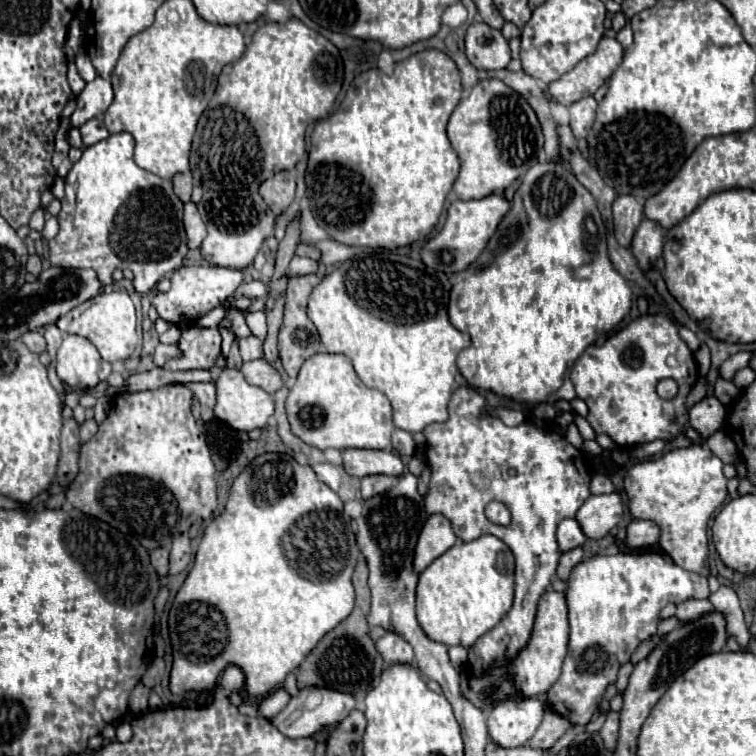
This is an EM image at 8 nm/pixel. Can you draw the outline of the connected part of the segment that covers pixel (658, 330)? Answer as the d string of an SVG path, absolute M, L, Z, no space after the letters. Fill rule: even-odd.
M646 314L632 320L626 328L618 330L600 346L588 346L586 352L572 366L572 384L576 388L576 396L582 398L588 406L588 422L596 430L596 434L608 434L618 446L634 446L642 442L654 440L670 440L678 436L688 420L688 410L684 408L684 400L698 380L698 366L694 354L688 350L686 342L680 338L678 328L674 328L672 320L664 314ZM662 378L674 378L678 384L678 396L674 400L662 400L656 394L656 384Z

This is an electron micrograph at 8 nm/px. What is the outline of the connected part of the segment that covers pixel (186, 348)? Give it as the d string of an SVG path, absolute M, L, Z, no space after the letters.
M192 328L182 332L180 348L184 352L182 358L168 360L164 364L166 370L196 370L196 368L212 368L218 354L220 354L220 332L198 328L192 332Z

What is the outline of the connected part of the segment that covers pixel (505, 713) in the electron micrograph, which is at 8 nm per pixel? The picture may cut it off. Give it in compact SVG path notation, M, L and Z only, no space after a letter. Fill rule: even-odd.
M524 698L506 700L498 704L488 716L488 730L492 742L498 746L516 748L528 744L528 740L538 730L546 712L544 698Z

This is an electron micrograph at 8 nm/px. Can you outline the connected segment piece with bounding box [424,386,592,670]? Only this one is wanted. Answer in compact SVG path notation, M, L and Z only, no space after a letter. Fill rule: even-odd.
M460 386L448 404L450 418L424 428L426 462L432 472L424 510L446 516L454 534L464 542L492 534L506 542L514 554L514 604L492 630L478 638L478 648L474 650L476 658L488 662L486 670L490 670L492 666L502 666L506 658L514 658L530 640L538 600L550 586L562 554L556 542L558 522L576 516L580 500L592 494L592 476L584 464L584 454L558 430L540 428L532 422L506 426L500 418L484 414L484 408L486 398L482 394L470 386ZM492 500L504 502L510 510L512 520L508 526L492 524L486 518L484 508Z

